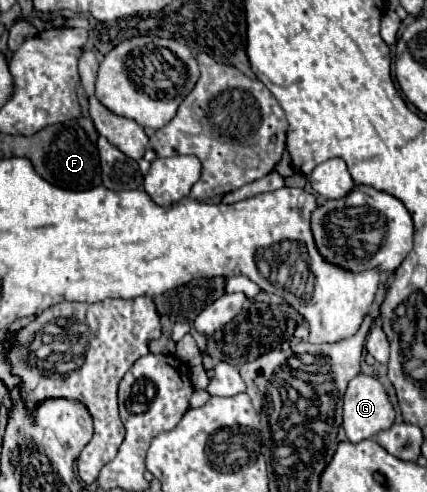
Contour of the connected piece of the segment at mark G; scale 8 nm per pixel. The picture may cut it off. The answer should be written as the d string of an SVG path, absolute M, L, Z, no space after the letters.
M358 374L356 378L350 380L348 390L344 394L344 432L348 436L348 440L352 444L358 444L366 438L376 436L382 430L388 430L394 424L394 408L388 400L388 394L382 386L380 380L376 380L374 376L366 376L366 374Z

